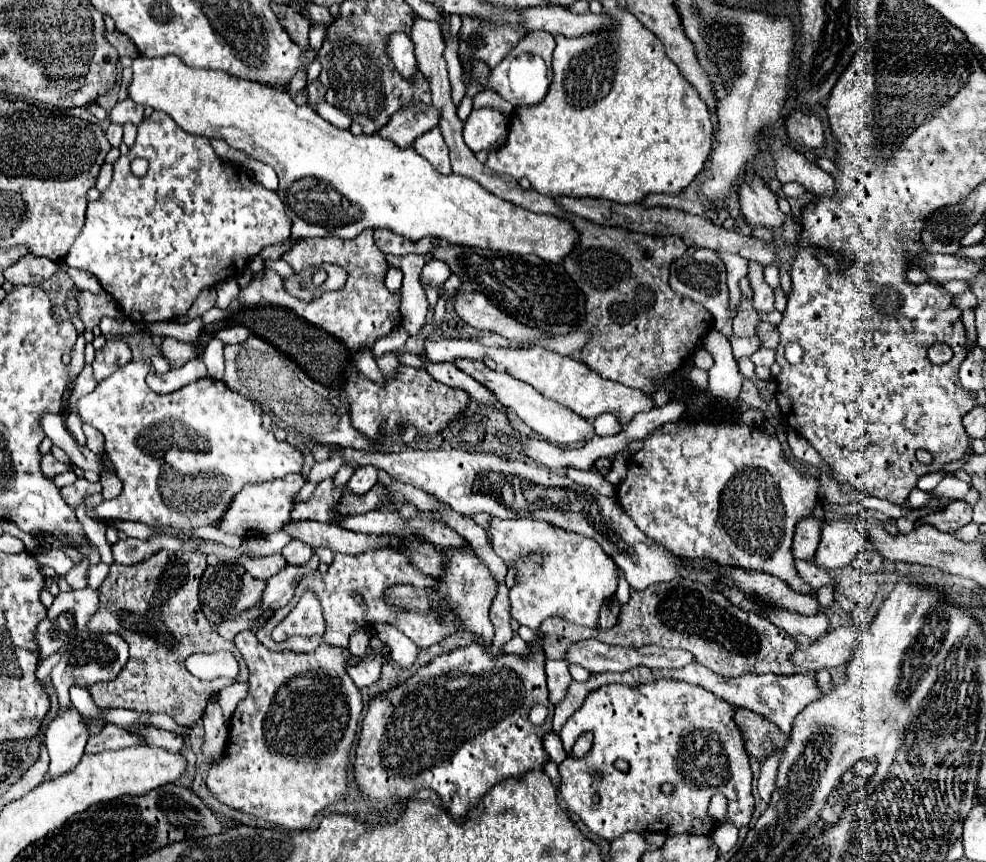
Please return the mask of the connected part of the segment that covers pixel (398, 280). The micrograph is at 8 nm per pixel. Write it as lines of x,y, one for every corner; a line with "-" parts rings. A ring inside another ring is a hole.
390,267
388,273
386,273
386,287
390,291
398,291
402,285
402,271
396,269
396,267

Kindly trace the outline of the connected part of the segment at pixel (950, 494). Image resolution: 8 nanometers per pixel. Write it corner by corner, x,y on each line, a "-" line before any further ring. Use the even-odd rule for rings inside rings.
944,477
936,489
932,489
930,493
934,497
948,497
948,499
958,499
958,493
968,493
970,485
966,481
960,481
956,477

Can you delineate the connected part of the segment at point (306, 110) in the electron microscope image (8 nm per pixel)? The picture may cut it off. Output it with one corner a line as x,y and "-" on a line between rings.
138,55
132,63
132,81
128,85
128,97
134,101
134,103
140,103
140,105
148,105
156,111
164,111
168,113
186,133
192,133
192,135
204,135
204,137
210,137
210,139
224,139
230,147
238,149
238,151
244,151
248,155
252,155
254,159
274,167
274,171
278,173
278,179
280,179
280,187
278,187
278,195
282,197
282,203
286,205
286,213
288,217
292,219
292,237
294,239
300,239
300,237
338,237
338,239
354,239
358,237
364,227
386,227
386,229
392,229
412,241
418,241
422,237
438,237
438,239
446,239
454,245
470,245
470,247
482,247
482,249
494,249
494,251
506,251
506,253
516,253
516,255
538,255
542,257
544,261
550,261
550,263
562,263
570,253
572,249
576,247
578,243
578,231
574,229
574,225
570,225
570,221
566,219
558,219
554,215
538,215
538,213
530,213
528,209
522,209
522,207
516,207
512,205
510,201
504,201
496,195
492,195
490,191
486,191
484,187
480,187
476,181
468,179
468,177
462,177
462,175
440,175
424,157
420,157
412,147
408,149
398,149
392,141
386,141
378,135
358,135
354,137
350,131
342,131
342,129
336,129
334,125
330,125
328,121
324,121
316,111
310,109
310,105
296,105
290,95
286,91
278,91
278,89
266,89
264,85
254,85
254,81
246,81
246,79
238,79
238,77
232,77
224,71
210,71
210,69
198,69
198,67
188,67
180,61
180,57
176,55
166,55
166,57
158,57
158,59
146,59
142,55

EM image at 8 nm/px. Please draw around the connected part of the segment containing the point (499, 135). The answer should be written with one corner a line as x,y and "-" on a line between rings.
474,109
464,123
464,143
474,151
498,151
508,137
508,117
496,109

